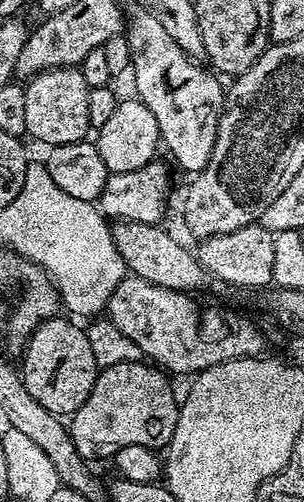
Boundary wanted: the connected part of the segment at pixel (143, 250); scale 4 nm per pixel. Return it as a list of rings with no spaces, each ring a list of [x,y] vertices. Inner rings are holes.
[[[112,221],[110,225],[113,244],[117,244],[121,258],[125,260],[128,271],[134,277],[186,294],[194,294],[193,292],[203,290],[209,284],[212,285],[213,279],[205,272],[198,257],[179,244],[169,231],[162,230],[164,228],[162,225],[150,226],[140,222],[116,221]]]

